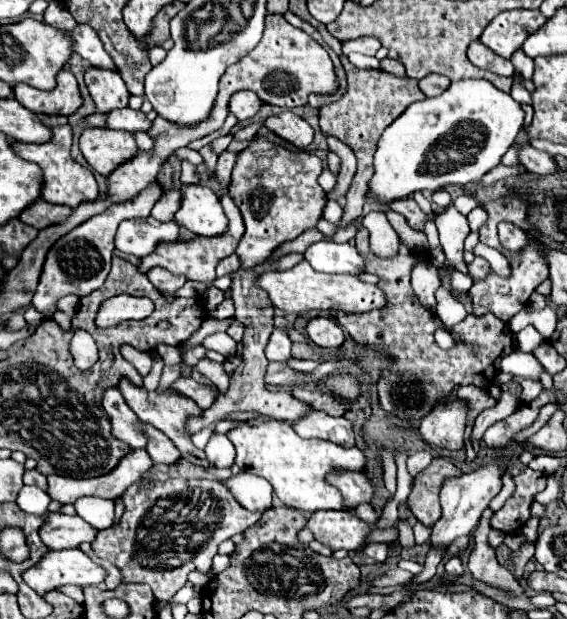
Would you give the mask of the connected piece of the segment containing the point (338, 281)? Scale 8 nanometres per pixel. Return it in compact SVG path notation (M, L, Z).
M305 259L291 269L263 271L257 277L257 287L265 289L269 293L269 299L273 301L273 305L277 309L283 309L285 313L305 313L311 309L319 309L319 311L337 309L337 311L345 311L345 313L363 313L363 311L379 309L387 303L383 291L377 285L363 283L353 275L319 273Z

